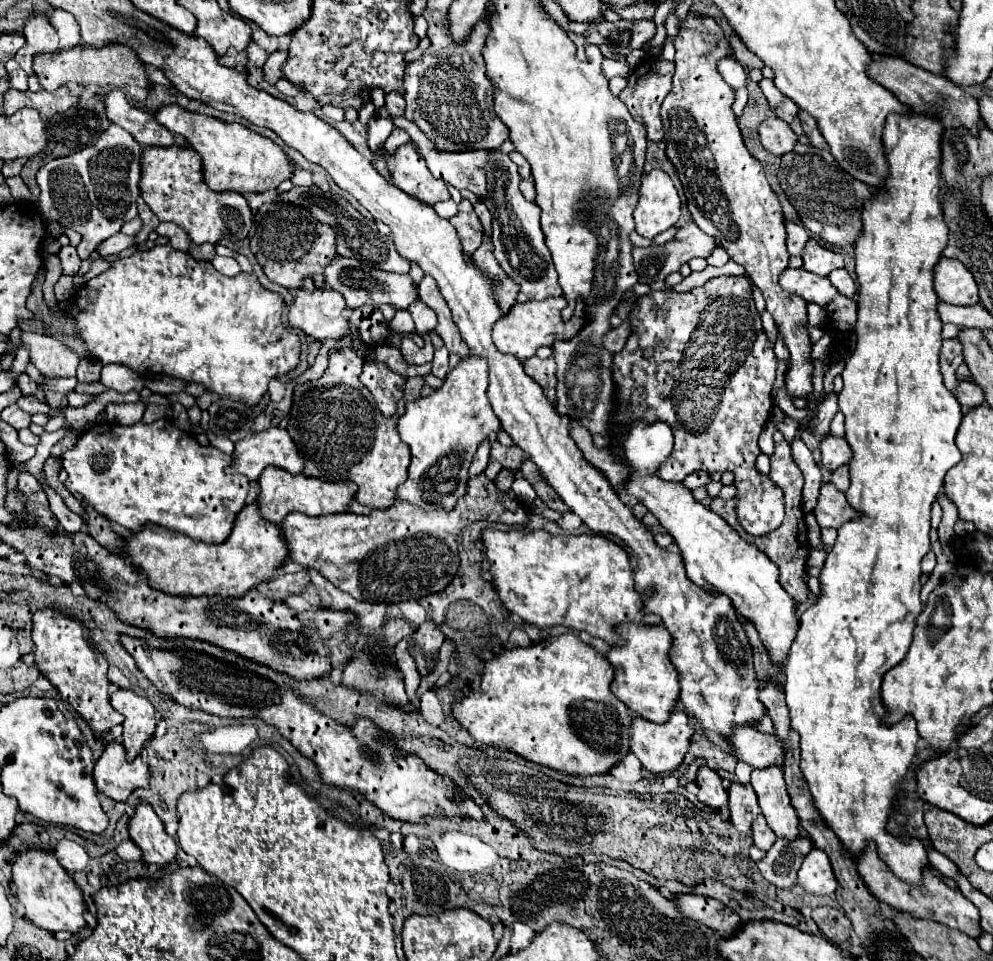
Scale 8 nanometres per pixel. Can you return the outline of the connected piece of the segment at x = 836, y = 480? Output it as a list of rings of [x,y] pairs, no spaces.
[[[849,466],[837,468],[837,470],[833,472],[833,476],[831,476],[831,482],[833,482],[841,492],[849,490],[849,484],[851,484],[851,480],[849,480]]]

